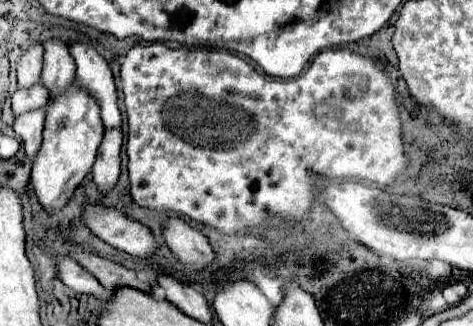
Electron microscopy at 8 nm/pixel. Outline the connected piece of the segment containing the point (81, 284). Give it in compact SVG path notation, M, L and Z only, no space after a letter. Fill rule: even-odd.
M58 257L58 275L62 279L62 283L78 293L86 293L86 295L94 295L98 299L108 301L110 293L96 281L96 277L92 277L82 265L78 265L74 259L68 257Z

